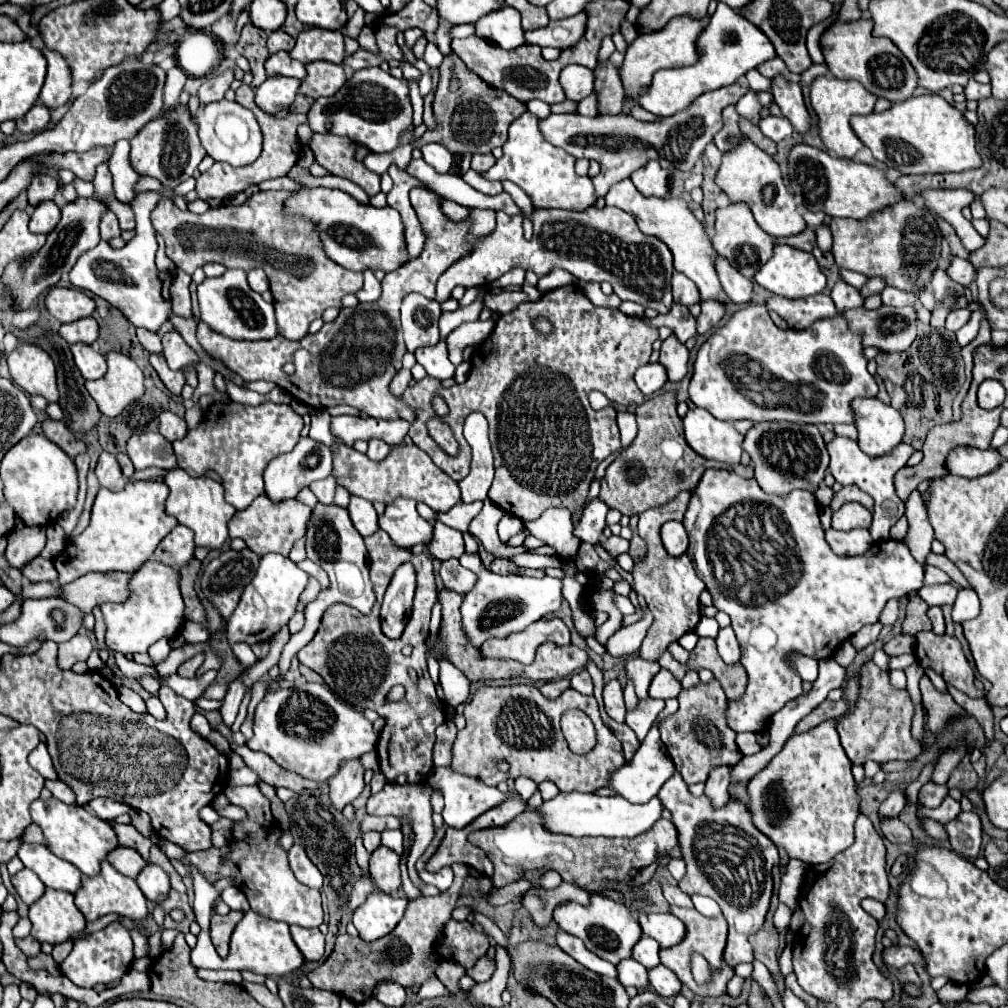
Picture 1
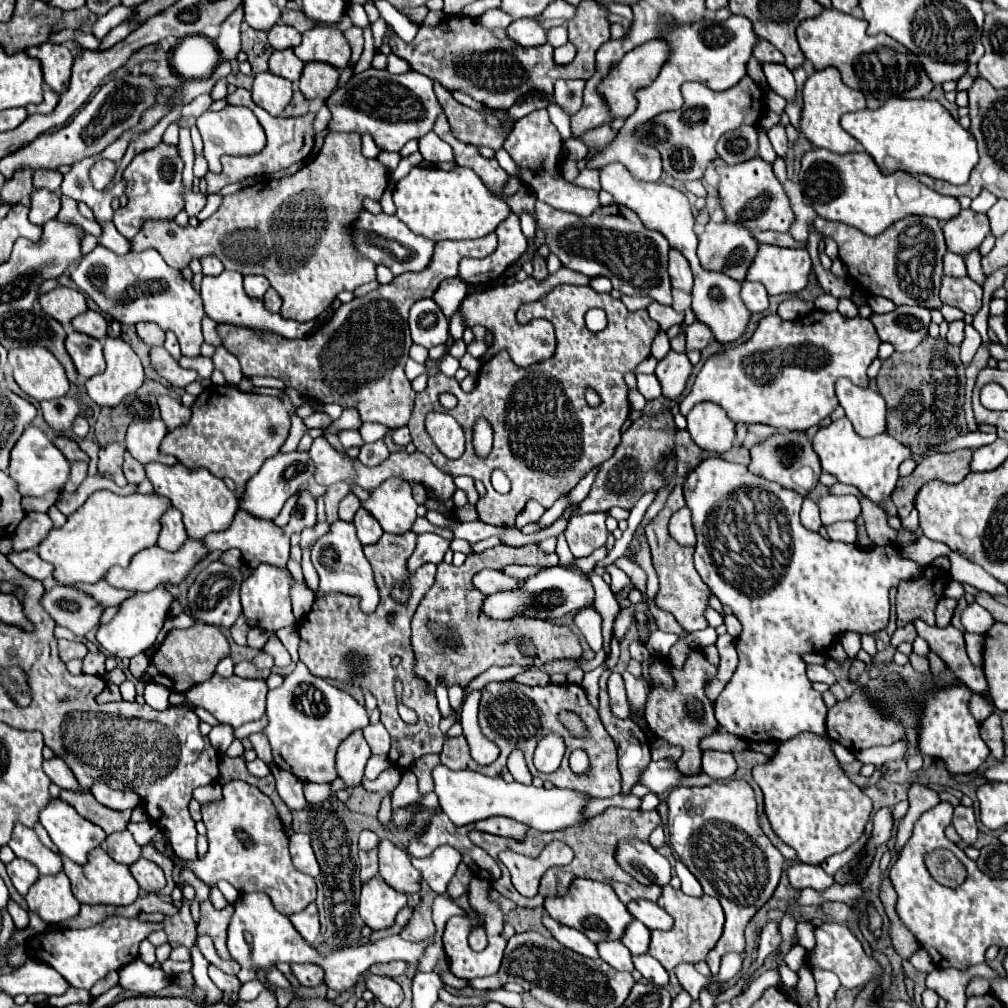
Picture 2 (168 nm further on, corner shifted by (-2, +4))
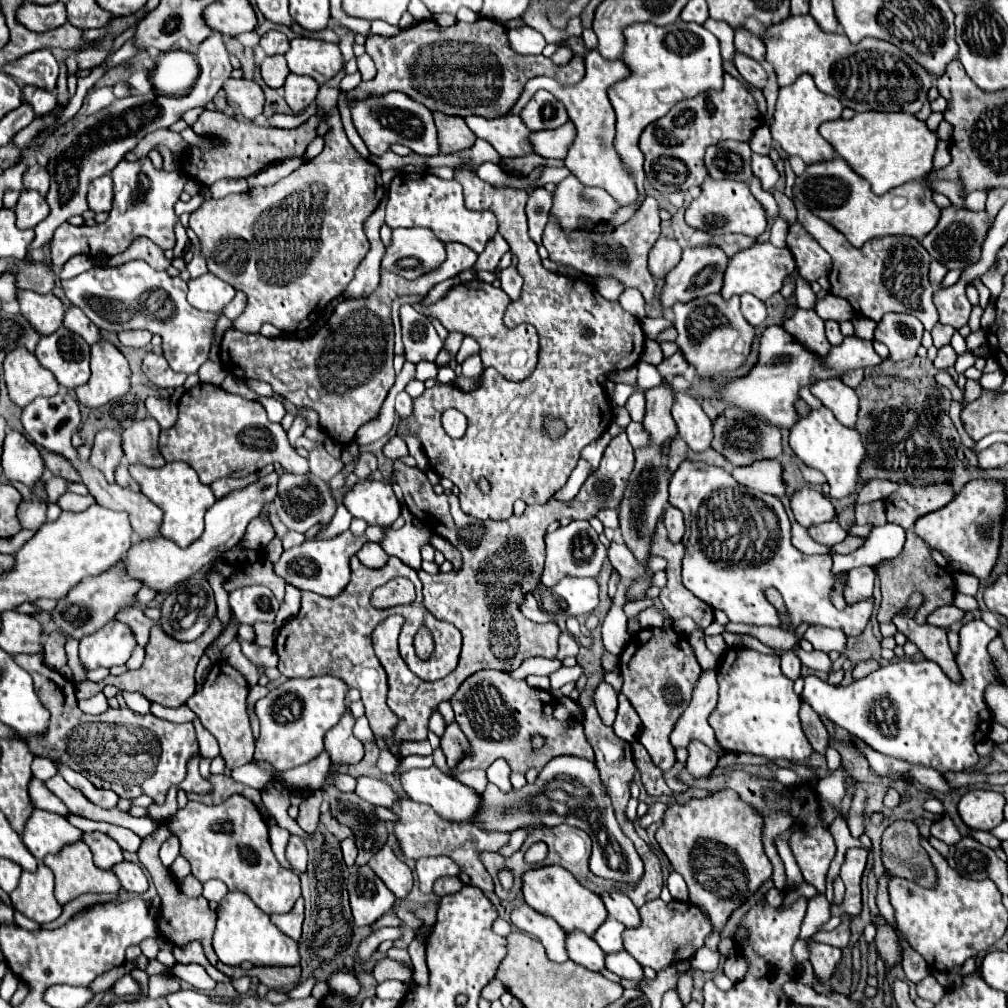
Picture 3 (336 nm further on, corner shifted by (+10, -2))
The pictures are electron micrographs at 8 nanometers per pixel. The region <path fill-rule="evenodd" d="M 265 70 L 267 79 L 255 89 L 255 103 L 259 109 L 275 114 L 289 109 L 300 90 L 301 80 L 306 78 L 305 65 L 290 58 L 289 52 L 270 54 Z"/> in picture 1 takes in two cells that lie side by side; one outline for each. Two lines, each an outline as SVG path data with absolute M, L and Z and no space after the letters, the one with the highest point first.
M287 51L270 54L265 64L265 70L267 77L283 76L296 78L296 80L304 80L307 74L305 65L291 59Z
M283 76L267 77L266 81L255 89L255 103L259 109L275 114L289 109L300 90L301 80Z

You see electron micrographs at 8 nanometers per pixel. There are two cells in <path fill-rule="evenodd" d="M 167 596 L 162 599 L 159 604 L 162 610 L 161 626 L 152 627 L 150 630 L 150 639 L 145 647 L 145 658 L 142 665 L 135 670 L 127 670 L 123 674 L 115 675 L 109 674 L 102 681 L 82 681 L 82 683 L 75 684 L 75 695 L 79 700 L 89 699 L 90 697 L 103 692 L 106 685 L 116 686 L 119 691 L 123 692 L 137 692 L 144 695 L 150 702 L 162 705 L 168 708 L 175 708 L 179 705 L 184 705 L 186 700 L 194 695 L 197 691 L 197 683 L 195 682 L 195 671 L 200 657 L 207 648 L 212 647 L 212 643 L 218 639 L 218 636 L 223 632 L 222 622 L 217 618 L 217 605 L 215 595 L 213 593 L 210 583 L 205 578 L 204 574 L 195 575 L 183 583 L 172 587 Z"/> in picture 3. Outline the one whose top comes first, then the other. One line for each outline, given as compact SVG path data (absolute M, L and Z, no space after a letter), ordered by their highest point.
M204 574L195 575L187 581L177 584L167 594L159 604L162 610L161 626L164 632L177 641L194 641L206 631L210 622L217 618L215 595Z
M214 618L213 622L210 622L210 626L206 628L206 631L200 637L189 642L177 641L164 632L162 626L152 627L150 639L145 647L144 662L138 669L127 670L117 677L109 674L105 679L98 682L87 680L75 684L76 698L79 700L89 699L103 692L106 685L112 685L116 686L119 691L137 692L144 695L150 702L164 707L175 708L184 705L186 700L197 691L194 675L200 657L203 656L204 652L207 652L207 648L212 647L212 643L218 639L222 632L222 622L218 618Z

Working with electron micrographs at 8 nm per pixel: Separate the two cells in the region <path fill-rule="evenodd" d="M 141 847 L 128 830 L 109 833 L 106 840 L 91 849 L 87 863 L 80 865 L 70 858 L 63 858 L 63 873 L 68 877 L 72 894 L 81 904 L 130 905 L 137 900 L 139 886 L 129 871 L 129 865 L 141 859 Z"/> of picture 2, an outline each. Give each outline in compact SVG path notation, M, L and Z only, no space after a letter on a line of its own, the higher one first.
M128 830L107 834L106 840L99 847L121 865L129 866L141 859L141 847Z
M100 847L91 849L87 863L84 865L74 863L70 858L63 858L62 864L63 873L70 881L72 894L81 904L130 905L138 898L138 882L132 877L129 866L116 863Z

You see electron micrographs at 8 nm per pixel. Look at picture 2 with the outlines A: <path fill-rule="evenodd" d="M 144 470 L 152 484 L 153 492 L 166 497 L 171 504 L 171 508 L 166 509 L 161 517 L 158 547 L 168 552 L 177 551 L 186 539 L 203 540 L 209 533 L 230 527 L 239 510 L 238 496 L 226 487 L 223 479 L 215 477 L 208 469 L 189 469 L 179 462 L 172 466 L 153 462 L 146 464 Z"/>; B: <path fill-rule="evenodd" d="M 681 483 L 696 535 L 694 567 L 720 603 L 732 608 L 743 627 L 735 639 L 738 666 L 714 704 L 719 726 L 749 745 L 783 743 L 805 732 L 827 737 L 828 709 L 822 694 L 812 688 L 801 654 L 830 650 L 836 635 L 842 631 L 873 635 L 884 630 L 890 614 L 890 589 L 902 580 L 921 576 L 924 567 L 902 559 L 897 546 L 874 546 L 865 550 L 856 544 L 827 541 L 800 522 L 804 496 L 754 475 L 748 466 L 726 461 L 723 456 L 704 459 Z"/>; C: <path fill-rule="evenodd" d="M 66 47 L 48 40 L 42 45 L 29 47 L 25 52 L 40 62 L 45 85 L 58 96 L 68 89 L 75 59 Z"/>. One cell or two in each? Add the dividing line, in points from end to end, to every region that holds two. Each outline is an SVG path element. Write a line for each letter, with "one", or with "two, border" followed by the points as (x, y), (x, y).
A: two, border (171, 507), (173, 506), (181, 514), (181, 520), (188, 538)
B: one
C: one

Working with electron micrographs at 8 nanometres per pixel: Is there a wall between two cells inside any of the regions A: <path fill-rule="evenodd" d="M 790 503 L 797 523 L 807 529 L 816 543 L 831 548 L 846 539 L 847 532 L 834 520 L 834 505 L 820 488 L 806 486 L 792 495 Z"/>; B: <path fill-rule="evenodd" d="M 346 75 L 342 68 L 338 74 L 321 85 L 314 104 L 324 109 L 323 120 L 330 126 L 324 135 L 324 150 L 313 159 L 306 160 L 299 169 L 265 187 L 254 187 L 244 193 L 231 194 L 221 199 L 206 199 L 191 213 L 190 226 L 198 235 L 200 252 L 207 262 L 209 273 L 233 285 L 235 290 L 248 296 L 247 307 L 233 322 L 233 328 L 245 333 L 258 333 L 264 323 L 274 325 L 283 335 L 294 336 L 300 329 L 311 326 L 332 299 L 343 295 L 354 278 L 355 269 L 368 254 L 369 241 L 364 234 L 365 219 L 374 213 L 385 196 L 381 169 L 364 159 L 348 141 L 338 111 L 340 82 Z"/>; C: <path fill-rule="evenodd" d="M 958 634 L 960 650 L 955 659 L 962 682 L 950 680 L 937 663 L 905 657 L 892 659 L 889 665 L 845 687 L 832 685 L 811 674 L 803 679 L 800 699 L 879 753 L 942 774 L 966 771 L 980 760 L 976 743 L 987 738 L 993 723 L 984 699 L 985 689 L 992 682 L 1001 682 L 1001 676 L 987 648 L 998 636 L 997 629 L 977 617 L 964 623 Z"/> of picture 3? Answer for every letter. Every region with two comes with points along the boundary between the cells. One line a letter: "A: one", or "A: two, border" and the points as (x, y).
A: two, border (834, 521), (821, 522), (807, 530)
B: one
C: one

